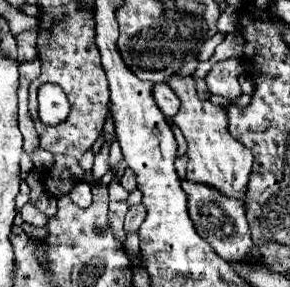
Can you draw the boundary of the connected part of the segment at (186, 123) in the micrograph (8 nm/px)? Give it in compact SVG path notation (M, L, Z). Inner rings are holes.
M172 75L168 79L168 85L180 99L180 111L172 117L172 121L180 127L188 143L186 179L194 183L212 185L214 189L222 191L222 195L226 197L244 199L254 157L250 149L242 147L242 143L230 137L228 123L226 123L226 107L214 105L210 99L200 99L198 89L196 89L196 79L192 75Z

